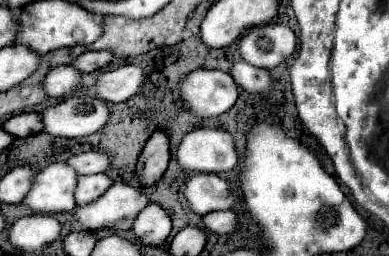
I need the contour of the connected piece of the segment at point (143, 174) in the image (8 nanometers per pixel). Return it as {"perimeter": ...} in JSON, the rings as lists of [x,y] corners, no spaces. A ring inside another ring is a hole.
{"perimeter":[[[154,132],[150,140],[146,142],[138,164],[136,164],[136,174],[142,186],[154,186],[170,160],[170,150],[168,150],[168,136],[164,132]]]}

